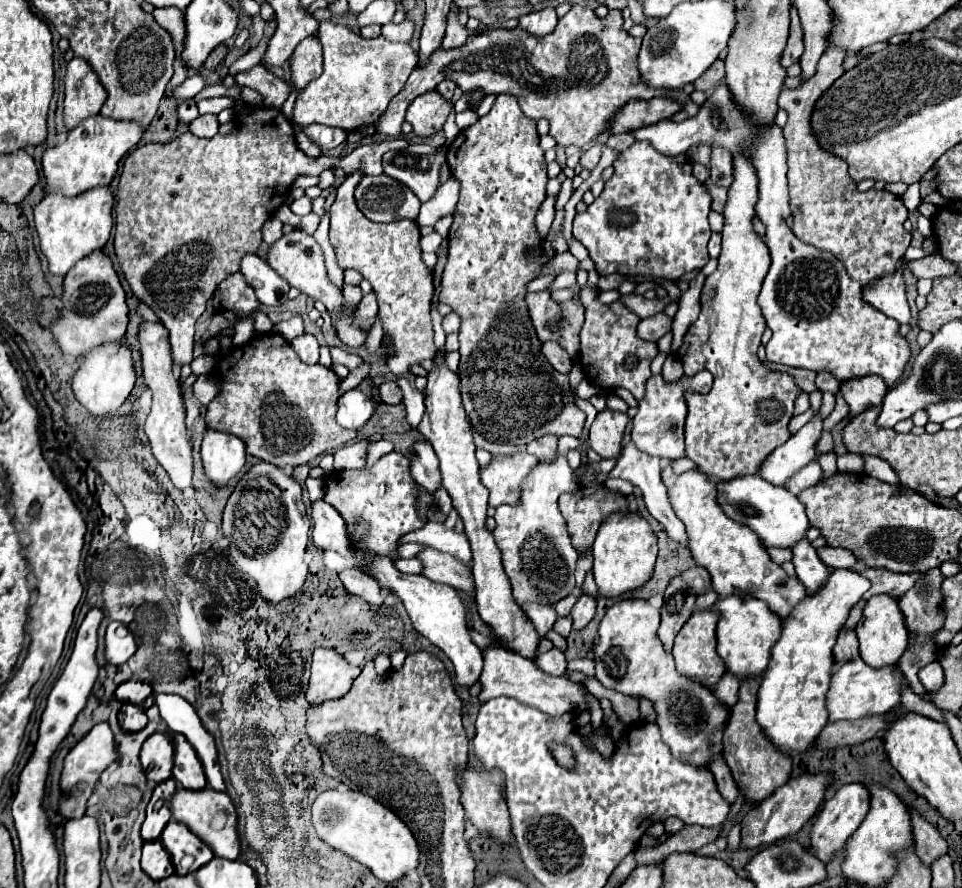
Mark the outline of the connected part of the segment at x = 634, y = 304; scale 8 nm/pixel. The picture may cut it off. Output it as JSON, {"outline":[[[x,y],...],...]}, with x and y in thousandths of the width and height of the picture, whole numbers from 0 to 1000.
{"outline":[[[652,331],[652,333],[646,333],[643,336],[643,340],[646,342],[650,342],[656,351],[660,351],[664,358],[675,358],[675,356],[679,356],[679,354],[683,354],[683,351],[689,351],[689,347],[698,340],[695,336],[681,336],[681,338],[673,338],[673,336],[668,336],[666,331]]]}

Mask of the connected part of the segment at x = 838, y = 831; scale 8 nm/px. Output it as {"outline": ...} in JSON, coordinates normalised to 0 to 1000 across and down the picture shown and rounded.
{"outline":[[[878,883],[876,887],[872,887],[864,901],[858,901],[853,917],[845,928],[841,959],[847,962],[851,968],[862,971],[868,959],[874,959],[878,946],[893,932],[893,926],[901,919],[903,903],[905,903],[905,894],[901,890],[901,885],[897,885],[897,883]]]}

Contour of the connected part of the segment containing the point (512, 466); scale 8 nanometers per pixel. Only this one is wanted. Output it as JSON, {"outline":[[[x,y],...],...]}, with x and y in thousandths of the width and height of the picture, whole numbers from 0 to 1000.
{"outline":[[[537,509],[527,516],[515,514],[510,523],[500,529],[500,543],[508,552],[508,570],[535,570],[542,563],[542,543],[554,525],[558,525],[558,516],[548,509]]]}

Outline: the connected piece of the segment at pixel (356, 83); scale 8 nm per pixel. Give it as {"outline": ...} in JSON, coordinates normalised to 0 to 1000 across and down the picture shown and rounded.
{"outline":[[[334,25],[330,43],[336,50],[338,79],[309,108],[305,137],[313,142],[338,140],[361,149],[384,142],[400,126],[406,110],[421,97],[429,77],[433,77],[433,59],[425,50],[404,47],[398,41],[381,45],[359,29]]]}

